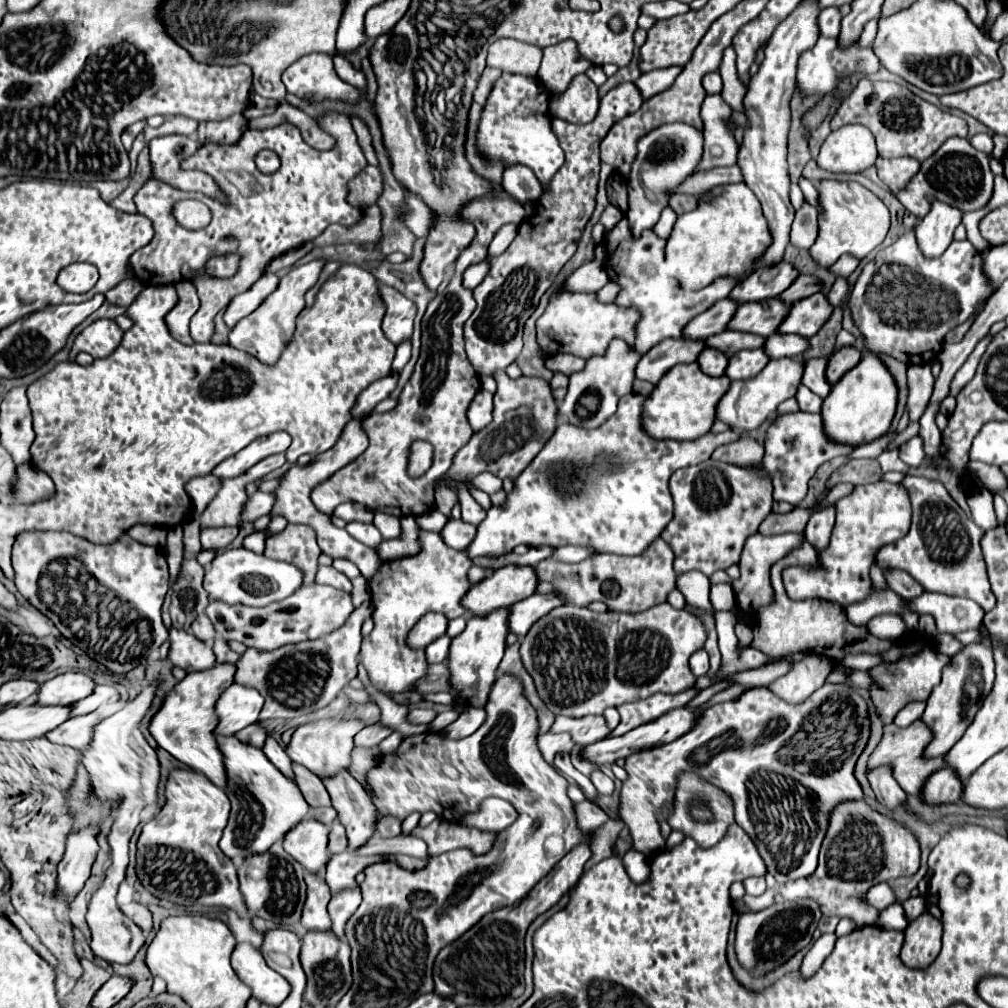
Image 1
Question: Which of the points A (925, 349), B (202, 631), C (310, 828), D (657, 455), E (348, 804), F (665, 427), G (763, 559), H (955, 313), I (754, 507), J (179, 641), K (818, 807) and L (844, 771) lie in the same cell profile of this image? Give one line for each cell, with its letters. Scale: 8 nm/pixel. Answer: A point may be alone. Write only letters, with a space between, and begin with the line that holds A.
A H
B
C
D
E
F
G
I
J
K L

